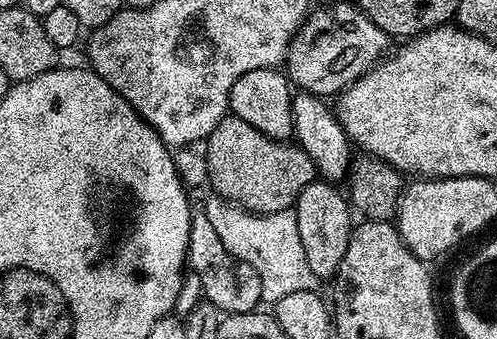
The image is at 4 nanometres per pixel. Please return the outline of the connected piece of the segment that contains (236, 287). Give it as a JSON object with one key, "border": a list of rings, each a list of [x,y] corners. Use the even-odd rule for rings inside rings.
{"border":[[[203,213],[193,214],[186,263],[190,271],[199,276],[203,298],[218,305],[218,309],[223,311],[225,316],[244,315],[261,306],[262,277],[254,273],[254,265],[234,257],[234,253],[230,253],[230,249],[222,245],[214,225],[210,225],[210,221]]]}

